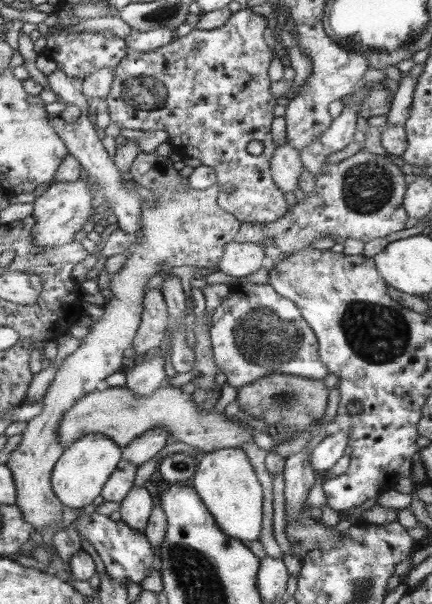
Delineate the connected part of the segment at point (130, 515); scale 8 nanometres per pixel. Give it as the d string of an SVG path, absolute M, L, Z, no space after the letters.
M133 486L120 504L121 520L130 528L143 532L155 508L152 494L144 486Z

